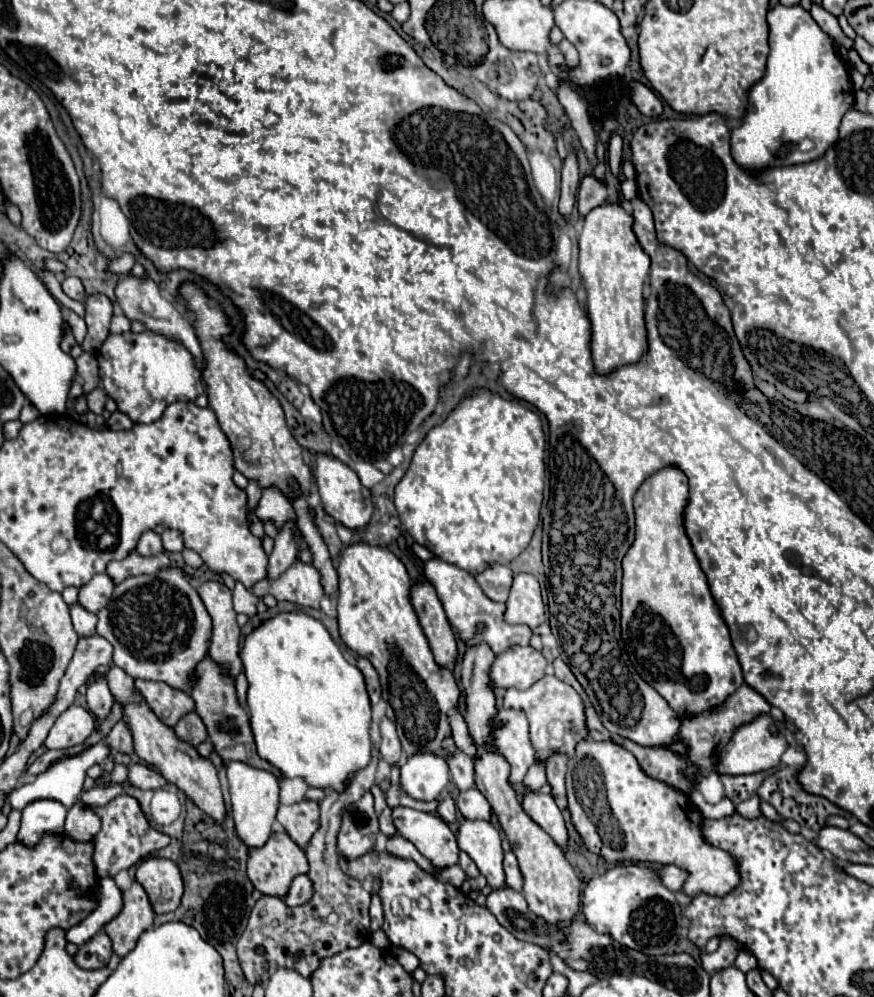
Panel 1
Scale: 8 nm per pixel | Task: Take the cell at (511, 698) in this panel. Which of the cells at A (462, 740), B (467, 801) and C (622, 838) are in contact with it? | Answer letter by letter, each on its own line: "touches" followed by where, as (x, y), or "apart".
A: apart
B: apart
C: touches (576, 746)

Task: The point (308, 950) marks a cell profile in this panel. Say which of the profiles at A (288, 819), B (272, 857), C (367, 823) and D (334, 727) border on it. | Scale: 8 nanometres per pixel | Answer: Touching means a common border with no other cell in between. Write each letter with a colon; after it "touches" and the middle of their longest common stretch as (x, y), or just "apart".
A: touches (317, 829)
B: touches (307, 862)
C: touches (340, 826)
D: touches (353, 774)

